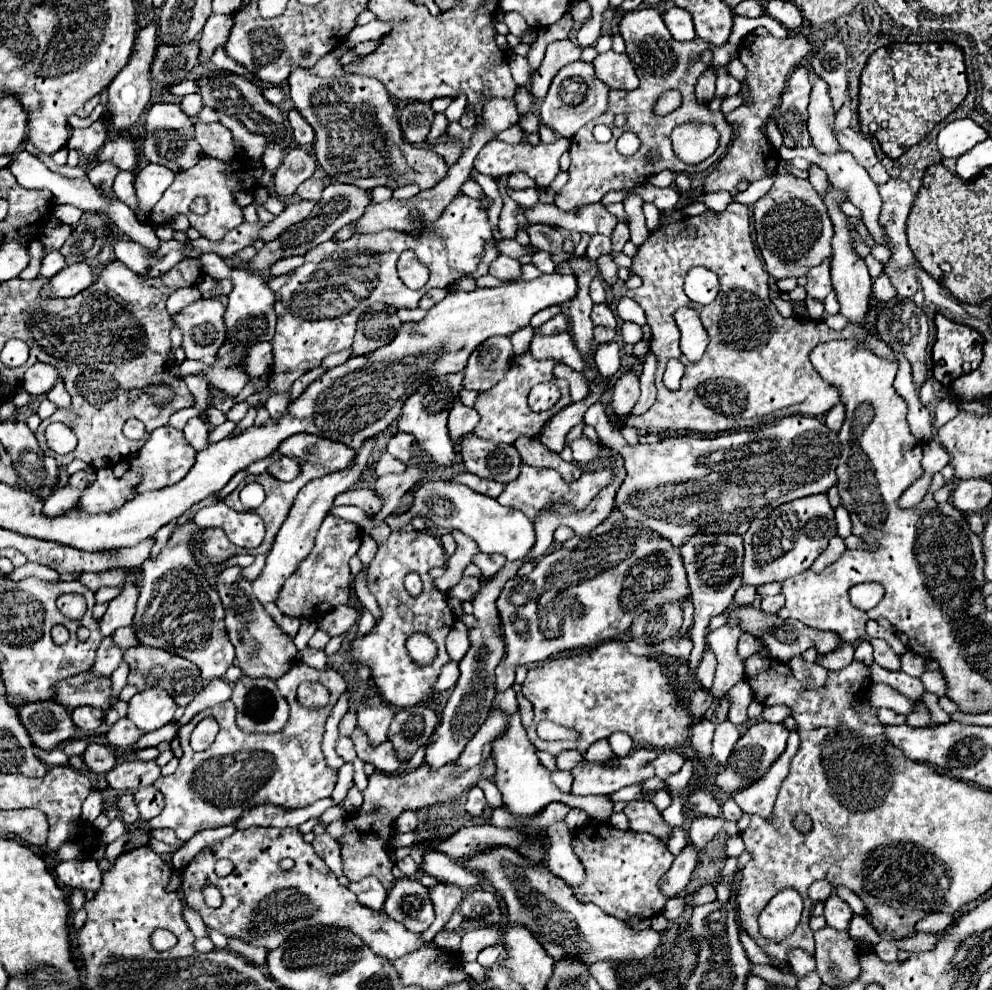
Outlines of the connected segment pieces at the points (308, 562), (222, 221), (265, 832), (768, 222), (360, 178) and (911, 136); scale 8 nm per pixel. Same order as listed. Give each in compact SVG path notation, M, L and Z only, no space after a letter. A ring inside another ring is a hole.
M332 516L332 520L324 520L312 554L306 556L296 568L296 572L284 582L278 594L278 608L286 616L320 616L330 612L340 604L348 604L350 600L350 568L348 560L358 552L362 544L362 530L360 526L346 522L342 518Z
M202 156L202 160L194 168L190 168L186 172L178 172L176 178L174 178L174 182L170 184L170 188L164 192L162 200L150 212L152 224L164 224L164 222L172 220L172 216L184 214L184 216L188 216L190 226L196 228L202 236L206 236L212 242L220 242L228 230L232 230L232 228L236 228L238 224L244 222L243 208L240 208L234 202L234 196L232 196L234 190L238 190L238 188L252 188L254 186L254 178L250 176L250 170L248 170L246 164L242 164L240 168L236 168L232 174L224 174L222 172L226 166L228 164L222 162L222 160L216 160L216 158L210 158L210 156ZM198 196L202 196L202 198L208 200L210 210L208 210L206 216L196 216L188 208L190 202L194 198L198 198Z
M252 826L246 830L236 830L232 836L220 842L208 844L182 872L180 890L184 902L200 912L206 926L226 936L250 940L250 944L264 946L266 950L278 948L278 944L282 944L284 936L290 932L318 922L334 922L340 928L350 928L350 932L362 936L372 952L386 956L388 960L396 960L422 946L434 944L424 942L420 934L406 930L396 920L390 920L384 912L374 912L362 906L348 888L338 884L334 872L324 864L320 856L316 856L312 844L304 842L298 828ZM220 858L228 858L236 864L234 872L226 878L220 878L214 872L214 864ZM284 858L292 858L294 868L284 870L280 866L280 860ZM206 884L216 886L224 896L224 904L218 910L204 904L202 888Z
M776 176L770 192L754 204L754 228L766 270L776 280L806 276L812 266L818 266L824 258L832 256L832 220L820 194L808 180Z
M334 50L310 70L296 68L288 80L294 108L314 128L314 154L328 178L366 190L406 184L418 184L424 190L438 184L448 172L444 158L428 148L408 144L400 134L396 106L386 96L384 84L344 72L338 56L340 50Z
M892 44L878 48L866 62L860 80L860 124L862 130L868 132L868 124L874 120L878 130L874 132L880 142L884 154L888 158L900 158L910 146L918 144L940 120L944 120L950 112L954 112L968 94L966 66L962 50L956 44Z

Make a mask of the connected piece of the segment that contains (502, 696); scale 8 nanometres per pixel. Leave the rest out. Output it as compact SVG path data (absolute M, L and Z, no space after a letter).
M512 688L500 692L494 700L494 706L492 708L498 708L500 712L506 712L506 714L514 714L518 710L518 702L516 702L516 692Z

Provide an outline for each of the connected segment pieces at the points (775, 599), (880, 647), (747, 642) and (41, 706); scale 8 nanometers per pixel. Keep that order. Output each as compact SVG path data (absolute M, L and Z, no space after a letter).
M778 594L778 596L766 596L764 600L762 600L762 604L760 604L760 608L764 610L764 612L778 612L780 608L784 606L784 596L782 594Z
M870 640L874 646L874 662L880 664L886 670L900 670L900 656L894 654L894 650L888 646L886 640Z
M742 634L740 636L740 642L738 642L738 654L740 654L740 658L748 658L748 656L752 656L752 654L756 654L756 652L760 652L762 648L760 648L760 644L758 644L758 640L752 636L752 634Z
M32 702L18 708L18 716L38 748L52 750L62 746L72 732L72 718L58 702Z

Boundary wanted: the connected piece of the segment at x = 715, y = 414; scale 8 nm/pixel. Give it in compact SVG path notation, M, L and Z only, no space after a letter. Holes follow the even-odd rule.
M732 202L722 214L718 212L704 212L700 216L688 218L684 216L682 220L674 224L660 226L654 230L648 240L638 248L638 254L632 258L632 268L634 272L642 278L642 286L636 290L628 290L626 296L636 300L644 312L648 326L652 328L652 340L650 340L650 350L658 358L658 368L656 368L656 388L658 388L658 398L654 406L644 412L642 416L624 416L626 426L634 426L638 430L652 430L652 432L662 432L662 430L694 430L702 434L716 434L716 432L726 432L726 430L748 430L756 428L764 423L768 414L774 412L774 416L781 418L791 415L820 416L826 414L834 404L838 404L838 390L824 382L820 374L814 370L810 364L808 354L812 352L814 346L830 340L840 340L846 336L854 336L858 340L870 338L868 332L864 332L858 324L848 322L848 326L840 332L828 328L826 322L822 320L796 320L794 316L784 318L778 314L776 306L770 300L770 290L768 290L768 274L764 272L762 262L756 256L754 242L750 236L750 214L748 206ZM692 266L704 266L720 276L720 294L718 298L708 304L708 306L698 306L696 302L690 302L688 296L684 294L684 278L686 272ZM690 306L696 308L700 314L700 320L710 336L708 352L700 362L690 362L684 358L684 354L678 348L678 328L674 322L674 312L676 308ZM670 358L682 360L686 366L686 374L682 378L682 388L678 392L666 390L662 384L662 374L666 368L666 362Z

